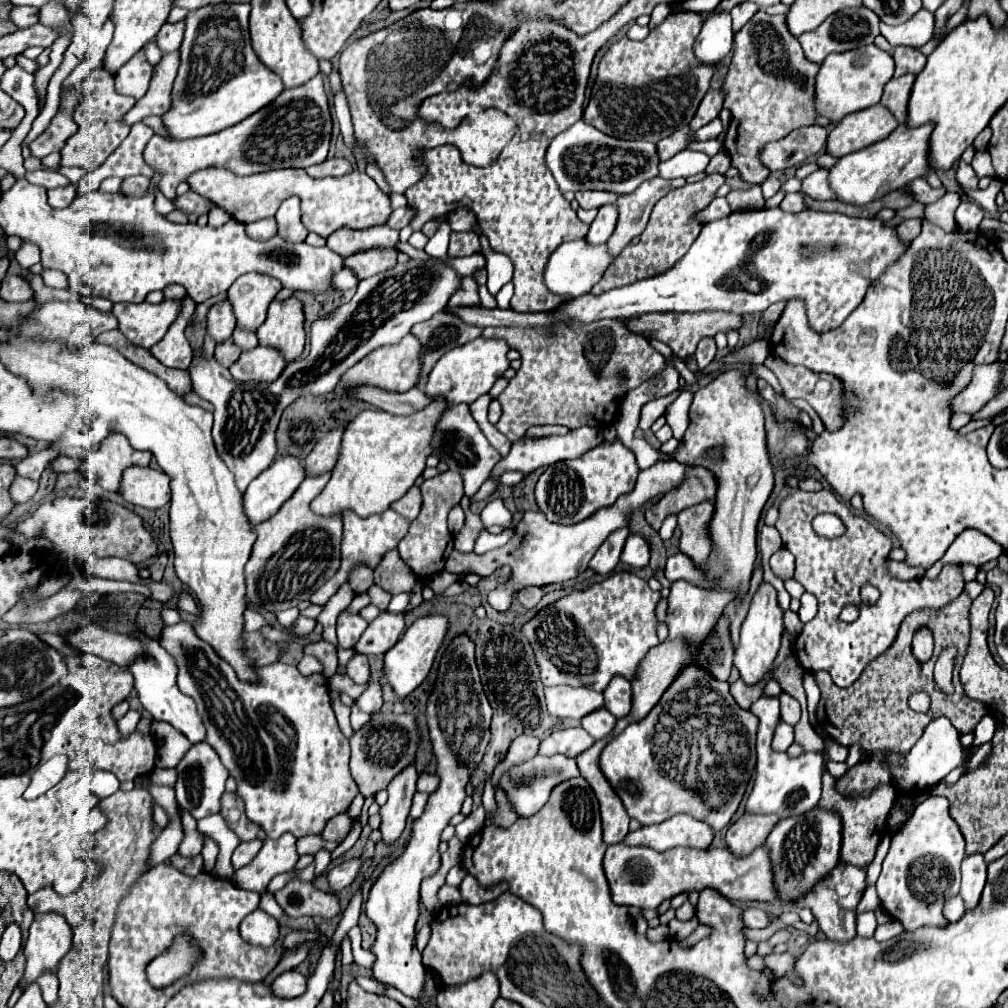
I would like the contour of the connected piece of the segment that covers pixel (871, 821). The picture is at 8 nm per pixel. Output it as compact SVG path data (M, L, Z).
M831 763L831 773L827 769L823 771L823 797L819 799L817 807L825 809L825 811L835 811L841 817L841 825L843 825L841 837L843 837L843 841L841 841L841 859L839 861L861 867L861 869L867 869L873 863L875 853L877 853L877 845L879 845L879 841L881 841L881 837L887 829L887 817L889 817L891 805L895 801L895 791L891 789L891 785L883 785L869 797L847 799L847 797L843 797L835 791L835 779L833 779L833 777L843 775L845 771L847 771L845 763Z

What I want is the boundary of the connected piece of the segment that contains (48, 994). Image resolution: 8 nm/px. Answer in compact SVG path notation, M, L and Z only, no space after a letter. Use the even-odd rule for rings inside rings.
M51 971L51 973L43 973L43 977L39 977L39 987L43 991L43 999L47 1005L55 1003L57 999L57 987L59 987L59 979L57 979L57 973Z

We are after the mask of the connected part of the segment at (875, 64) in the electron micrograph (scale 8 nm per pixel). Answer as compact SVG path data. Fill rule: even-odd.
M875 43L865 45L863 49L851 49L847 53L831 53L819 67L815 75L815 111L827 117L831 123L837 123L849 113L867 109L879 103L885 83L893 77L895 61L891 53L879 49Z

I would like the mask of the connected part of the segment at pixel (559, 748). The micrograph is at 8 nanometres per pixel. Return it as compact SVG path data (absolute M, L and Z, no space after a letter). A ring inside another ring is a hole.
M583 727L563 729L563 731L555 731L547 739L543 739L539 745L539 753L541 755L563 753L569 757L577 757L581 751L589 749L593 743L595 743L595 739Z

